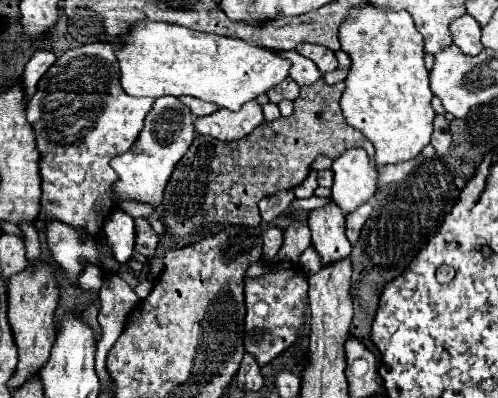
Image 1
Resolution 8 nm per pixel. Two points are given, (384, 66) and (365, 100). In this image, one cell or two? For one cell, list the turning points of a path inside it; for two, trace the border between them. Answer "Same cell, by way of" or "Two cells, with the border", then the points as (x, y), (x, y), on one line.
Same cell, by way of (360, 92)

